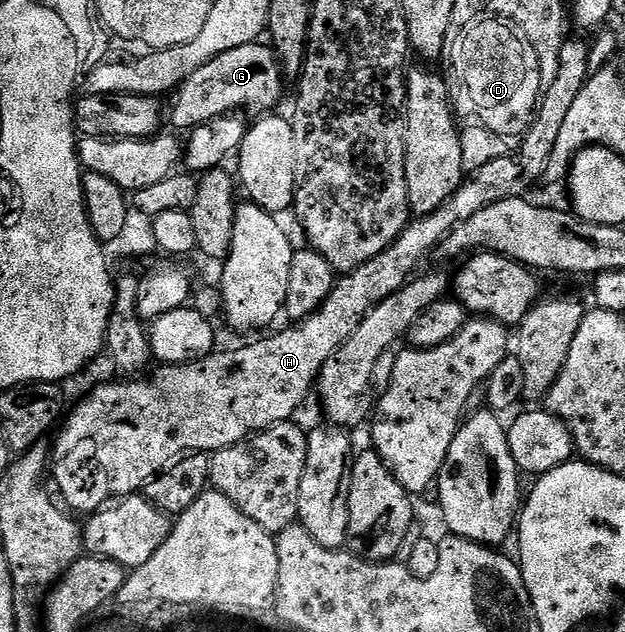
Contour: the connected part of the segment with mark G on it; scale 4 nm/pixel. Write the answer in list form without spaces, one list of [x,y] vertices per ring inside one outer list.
[[[262,43],[238,44],[236,48],[204,59],[174,93],[175,105],[169,108],[170,123],[172,120],[177,127],[190,130],[218,116],[247,112],[267,114],[278,109],[275,107],[283,96],[285,77],[275,49]]]

